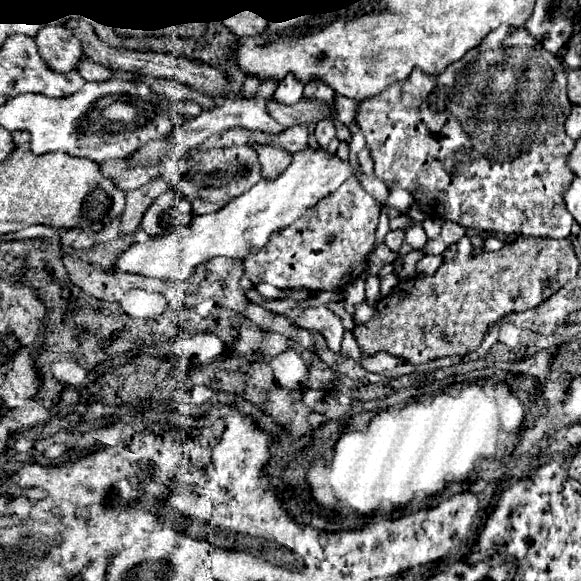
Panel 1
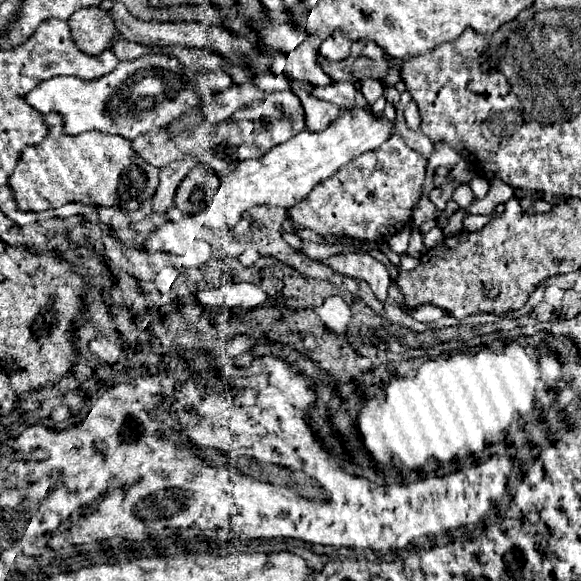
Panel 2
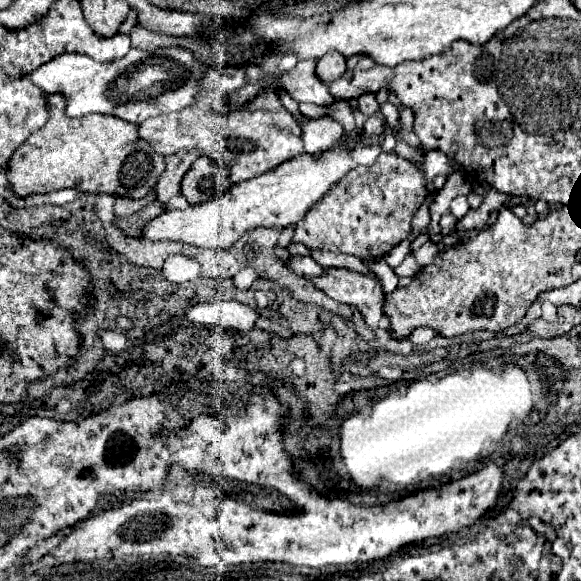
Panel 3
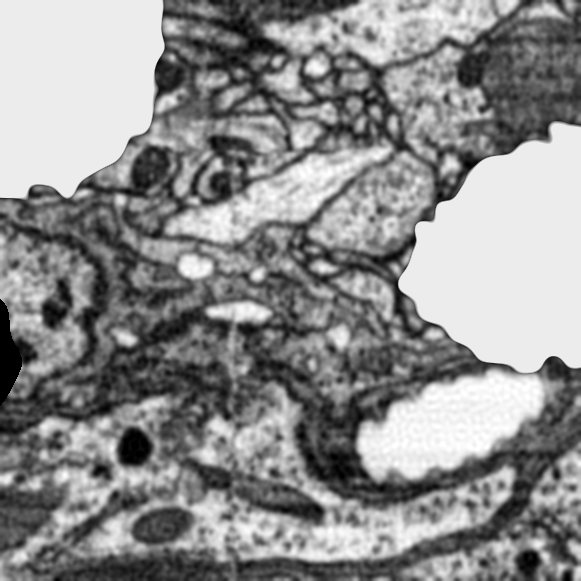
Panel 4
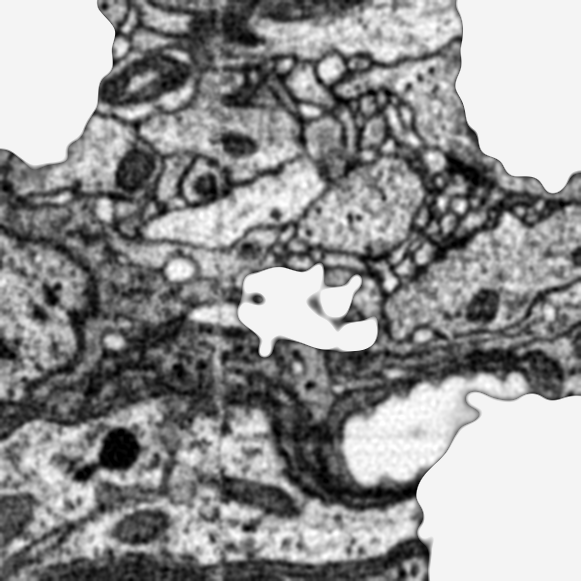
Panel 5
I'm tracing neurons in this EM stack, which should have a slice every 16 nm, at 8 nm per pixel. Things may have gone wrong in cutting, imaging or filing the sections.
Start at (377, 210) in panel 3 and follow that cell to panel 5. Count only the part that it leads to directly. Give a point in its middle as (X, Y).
(370, 211)

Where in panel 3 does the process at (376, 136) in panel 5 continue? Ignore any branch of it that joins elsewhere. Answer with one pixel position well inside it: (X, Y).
(374, 130)

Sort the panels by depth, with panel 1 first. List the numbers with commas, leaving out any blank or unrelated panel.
1, 2, 4, 3, 5

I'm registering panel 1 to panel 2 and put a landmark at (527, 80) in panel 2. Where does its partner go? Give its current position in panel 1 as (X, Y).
(475, 118)

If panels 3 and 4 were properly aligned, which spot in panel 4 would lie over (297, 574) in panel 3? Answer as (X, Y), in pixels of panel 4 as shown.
(311, 572)

